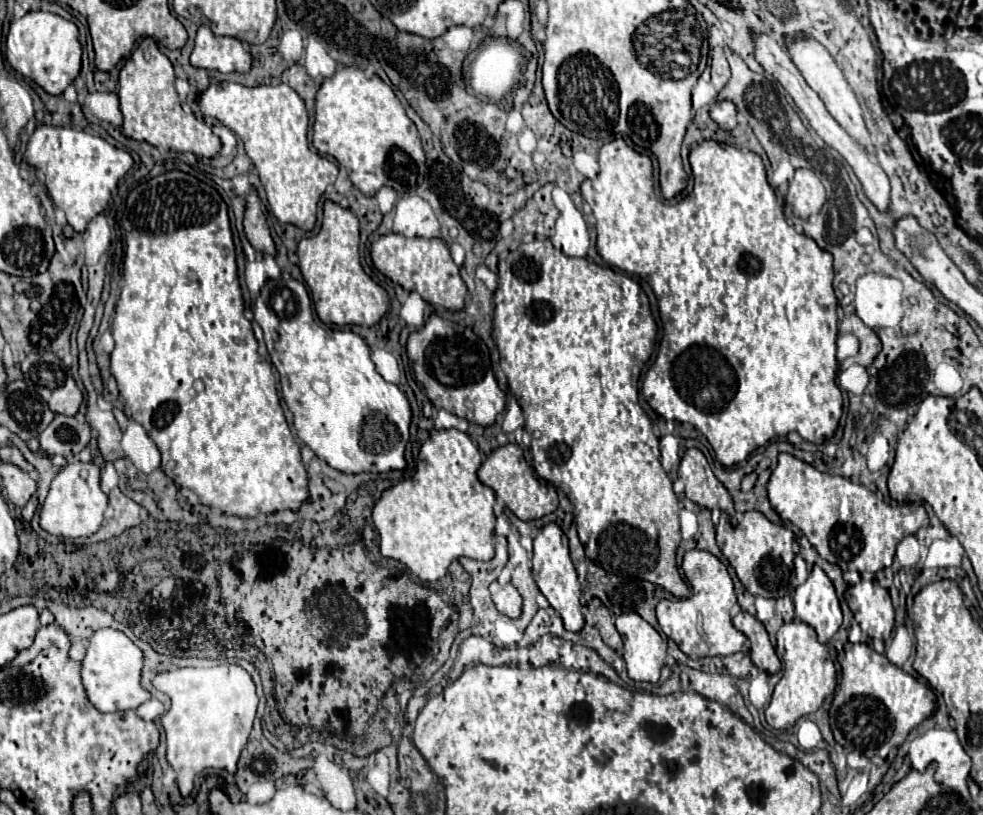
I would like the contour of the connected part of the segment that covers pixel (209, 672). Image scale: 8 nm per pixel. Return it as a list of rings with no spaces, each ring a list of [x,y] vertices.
[[[240,665],[186,667],[154,677],[154,687],[170,697],[172,707],[162,715],[166,731],[166,757],[176,771],[182,797],[190,797],[194,777],[204,769],[226,769],[236,773],[240,751],[248,743],[258,707],[256,685]]]

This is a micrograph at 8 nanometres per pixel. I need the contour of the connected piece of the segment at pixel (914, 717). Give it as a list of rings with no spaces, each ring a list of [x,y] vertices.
[[[847,642],[843,651],[838,654],[841,665],[842,681],[839,682],[838,693],[834,695],[834,701],[830,705],[830,727],[834,733],[834,739],[846,749],[846,751],[860,751],[868,759],[874,755],[886,757],[892,747],[900,747],[908,733],[920,725],[924,719],[928,719],[936,711],[936,695],[932,689],[922,685],[918,679],[902,671],[900,667],[892,665],[886,655],[876,653],[866,643]]]

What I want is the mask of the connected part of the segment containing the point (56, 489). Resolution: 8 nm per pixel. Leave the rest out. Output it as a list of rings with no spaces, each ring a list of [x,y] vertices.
[[[70,463],[52,481],[40,509],[40,527],[58,537],[88,537],[100,529],[108,497],[100,489],[100,469],[94,463]]]

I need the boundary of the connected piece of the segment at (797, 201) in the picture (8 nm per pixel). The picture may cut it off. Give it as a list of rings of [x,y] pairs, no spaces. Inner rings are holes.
[[[796,169],[788,189],[788,203],[794,215],[800,219],[808,219],[822,209],[826,203],[826,193],[822,181],[812,169]]]

